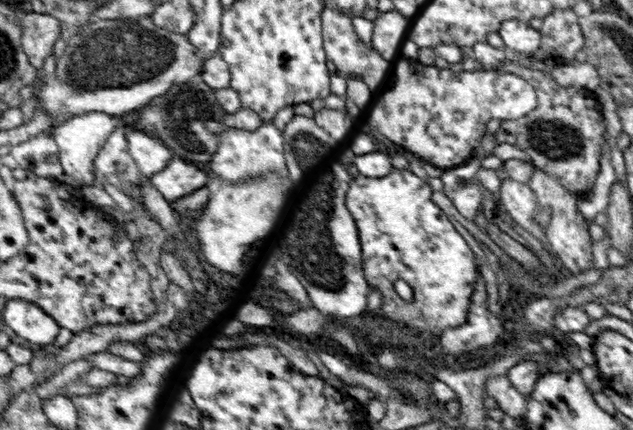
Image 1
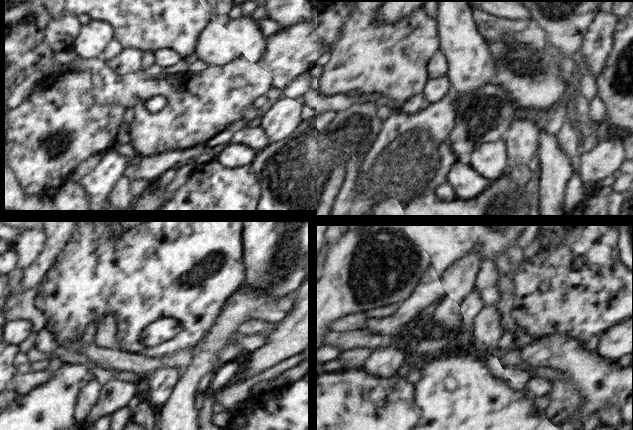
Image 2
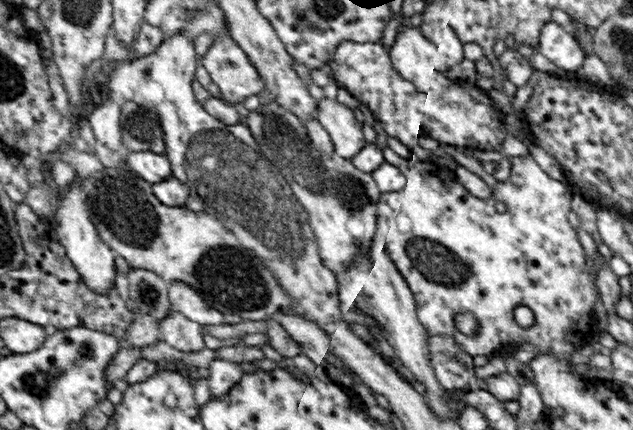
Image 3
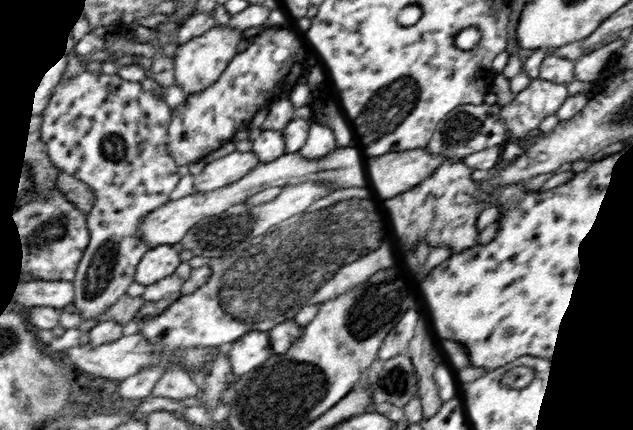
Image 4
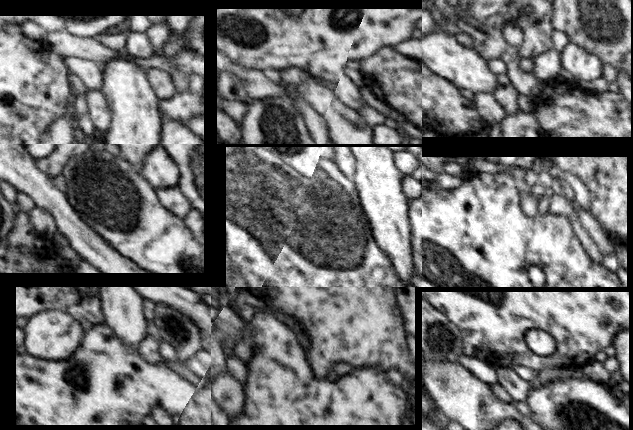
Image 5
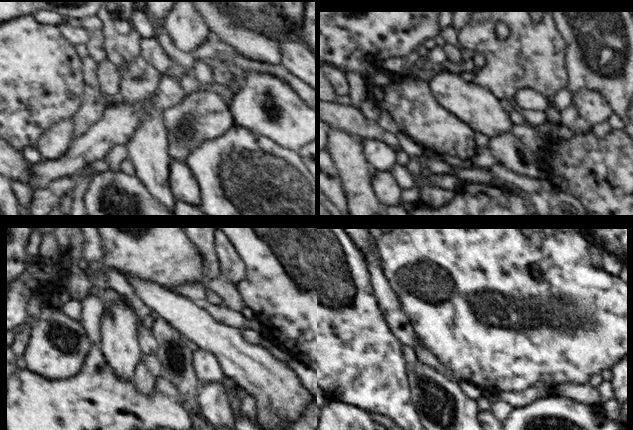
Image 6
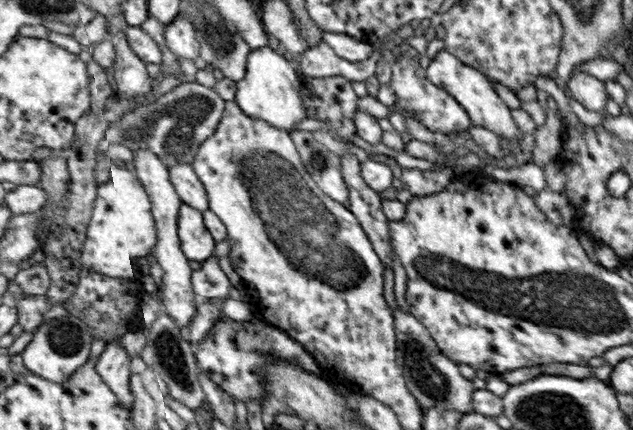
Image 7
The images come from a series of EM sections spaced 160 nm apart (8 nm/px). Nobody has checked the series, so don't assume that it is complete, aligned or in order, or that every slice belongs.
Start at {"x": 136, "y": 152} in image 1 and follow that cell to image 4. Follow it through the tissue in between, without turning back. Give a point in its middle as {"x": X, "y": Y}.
{"x": 251, "y": 349}

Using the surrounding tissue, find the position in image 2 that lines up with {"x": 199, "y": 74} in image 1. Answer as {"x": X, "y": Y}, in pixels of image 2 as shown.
{"x": 459, "y": 64}

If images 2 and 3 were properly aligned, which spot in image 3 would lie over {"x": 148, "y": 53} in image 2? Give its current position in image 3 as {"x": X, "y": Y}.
{"x": 493, "y": 48}

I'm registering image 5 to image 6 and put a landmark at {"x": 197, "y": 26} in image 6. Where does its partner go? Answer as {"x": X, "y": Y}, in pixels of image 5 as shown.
{"x": 190, "y": 48}

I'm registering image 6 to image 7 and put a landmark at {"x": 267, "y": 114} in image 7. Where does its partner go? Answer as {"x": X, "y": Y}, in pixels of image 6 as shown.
{"x": 271, "y": 124}

